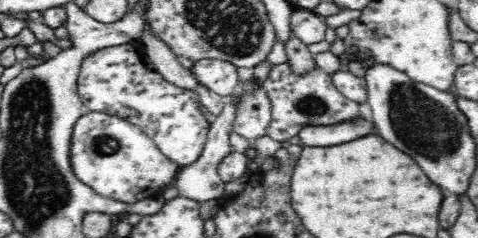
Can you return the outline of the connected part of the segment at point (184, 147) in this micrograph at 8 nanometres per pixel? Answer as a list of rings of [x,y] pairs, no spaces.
[[[140,39],[98,49],[92,55],[88,55],[80,65],[77,92],[86,111],[109,113],[132,122],[155,141],[165,156],[175,161],[180,167],[192,165],[204,151],[206,133],[211,125],[200,110],[200,96],[195,90],[180,88],[166,81],[148,59]]]

